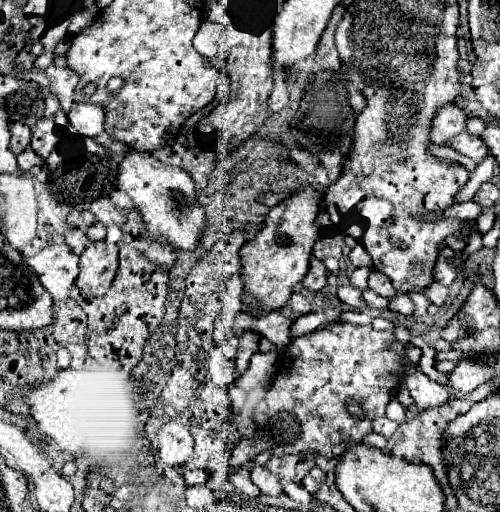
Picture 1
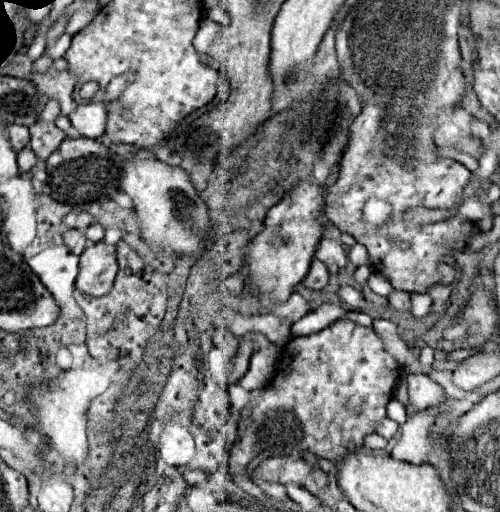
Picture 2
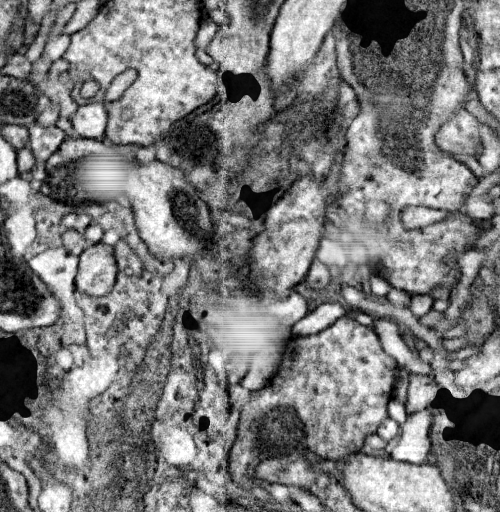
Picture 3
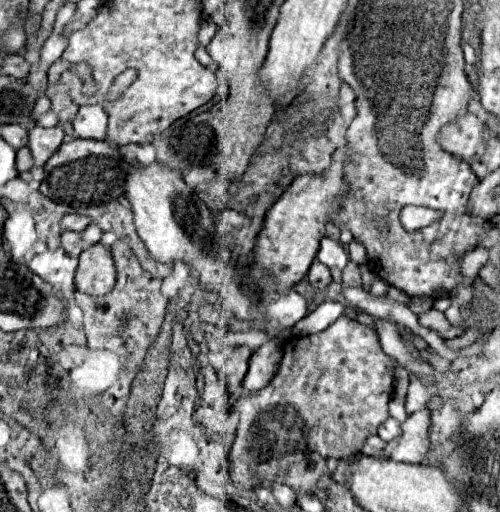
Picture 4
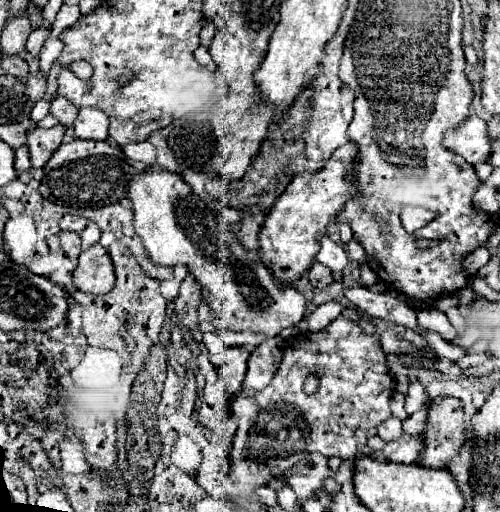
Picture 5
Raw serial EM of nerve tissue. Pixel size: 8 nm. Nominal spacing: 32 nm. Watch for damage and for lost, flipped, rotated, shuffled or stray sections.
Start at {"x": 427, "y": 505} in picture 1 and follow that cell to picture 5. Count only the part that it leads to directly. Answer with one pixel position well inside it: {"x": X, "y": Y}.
{"x": 395, "y": 491}

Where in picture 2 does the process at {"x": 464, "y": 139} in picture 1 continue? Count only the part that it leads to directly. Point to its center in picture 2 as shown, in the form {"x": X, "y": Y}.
{"x": 475, "y": 149}

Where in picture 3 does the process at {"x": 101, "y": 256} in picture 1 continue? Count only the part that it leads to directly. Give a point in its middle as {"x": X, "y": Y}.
{"x": 97, "y": 273}

